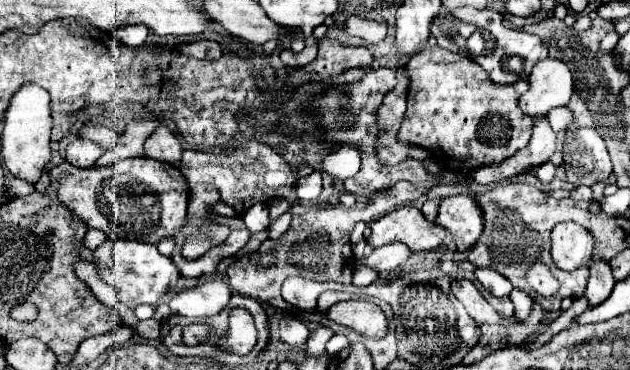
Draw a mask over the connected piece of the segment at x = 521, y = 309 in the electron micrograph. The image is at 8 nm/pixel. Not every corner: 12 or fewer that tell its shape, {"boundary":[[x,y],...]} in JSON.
{"boundary":[[514,288],[510,300],[514,304],[516,322],[530,314],[532,296]]}

